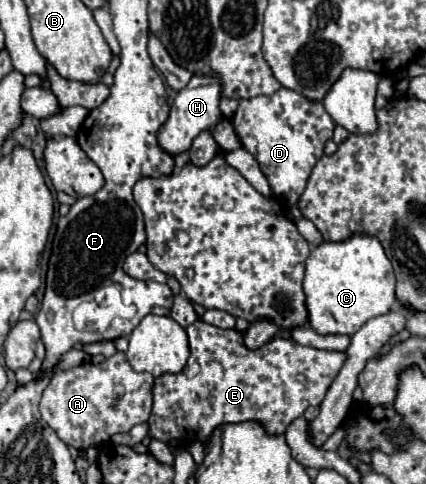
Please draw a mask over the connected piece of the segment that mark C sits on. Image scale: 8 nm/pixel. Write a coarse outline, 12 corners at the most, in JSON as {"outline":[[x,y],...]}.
{"outline":[[374,236],[322,242],[306,260],[308,324],[352,336],[396,302]]}

